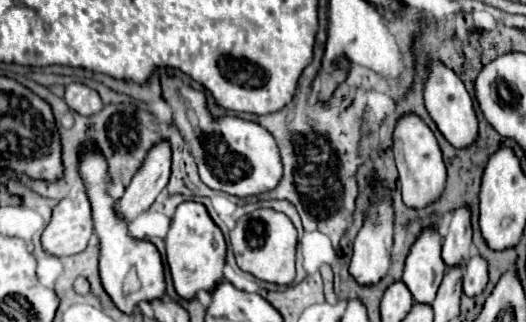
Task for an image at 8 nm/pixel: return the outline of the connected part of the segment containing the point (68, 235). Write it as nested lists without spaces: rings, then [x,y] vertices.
[[[86,192],[64,198],[52,210],[50,224],[42,232],[42,248],[52,256],[72,256],[88,246],[92,212]]]

